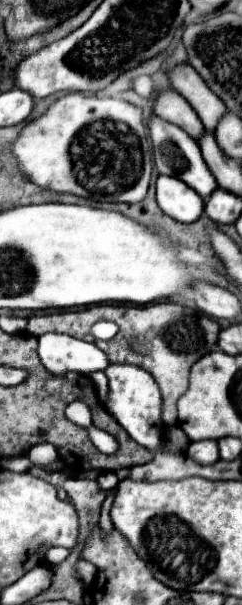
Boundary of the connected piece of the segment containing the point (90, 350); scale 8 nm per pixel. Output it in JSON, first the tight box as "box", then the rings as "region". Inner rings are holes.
{"box":[38,333,110,375],"region":[[[60,333],[40,335],[38,355],[42,365],[54,375],[64,375],[68,371],[76,373],[104,371],[110,365],[106,353],[102,353],[94,343]]]}

